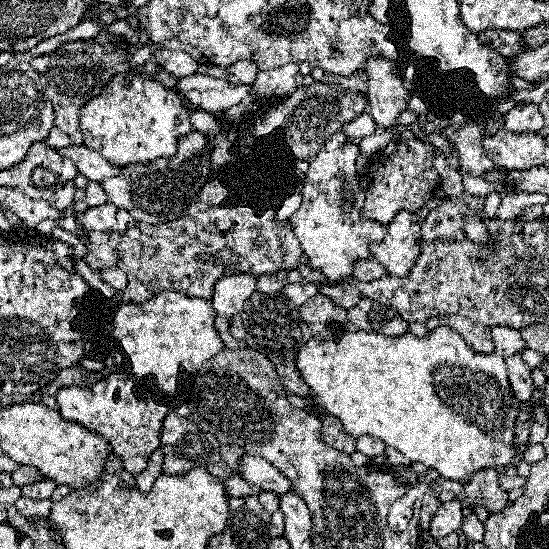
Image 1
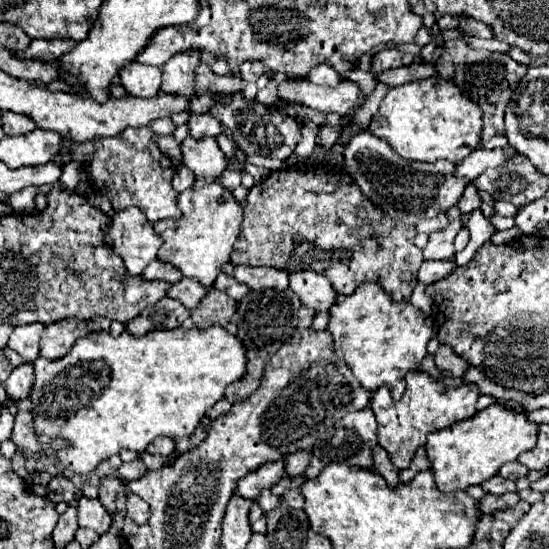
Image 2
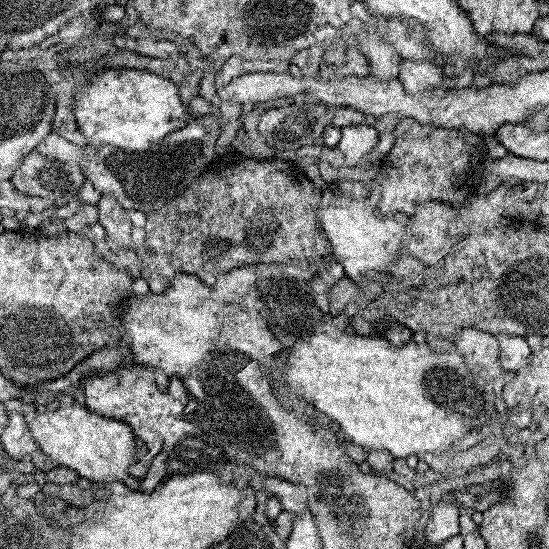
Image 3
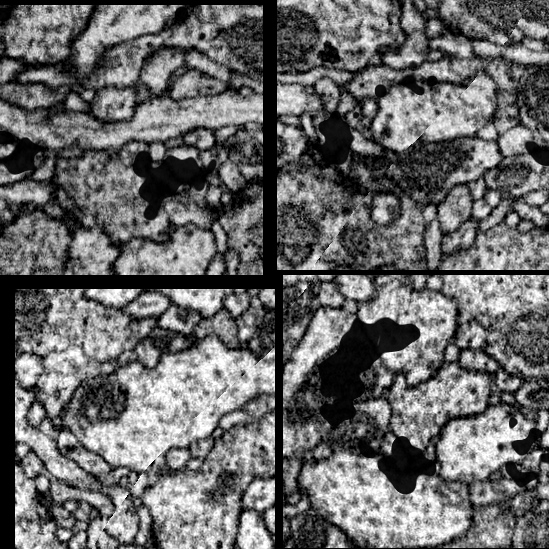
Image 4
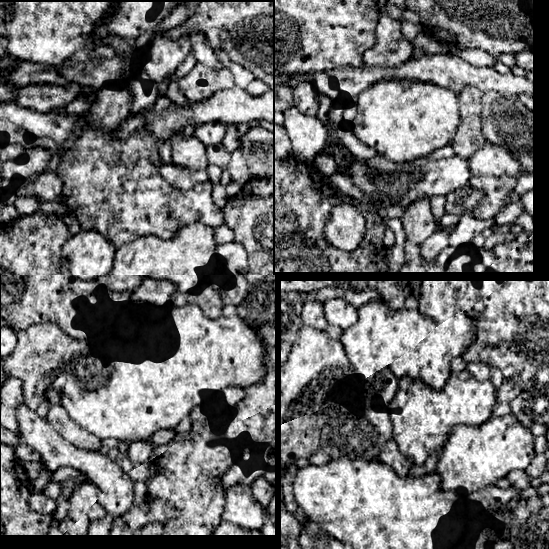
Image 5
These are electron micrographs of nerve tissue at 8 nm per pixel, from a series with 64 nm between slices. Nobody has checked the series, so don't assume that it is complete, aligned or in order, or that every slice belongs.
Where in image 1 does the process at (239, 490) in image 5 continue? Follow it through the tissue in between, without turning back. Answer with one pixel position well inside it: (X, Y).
(298, 527)

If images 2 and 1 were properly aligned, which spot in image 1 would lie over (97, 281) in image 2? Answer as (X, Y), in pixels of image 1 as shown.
(440, 284)

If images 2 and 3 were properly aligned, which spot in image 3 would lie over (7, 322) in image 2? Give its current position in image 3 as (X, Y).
(530, 330)

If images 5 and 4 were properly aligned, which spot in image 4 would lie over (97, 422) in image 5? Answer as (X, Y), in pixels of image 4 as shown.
(116, 451)

